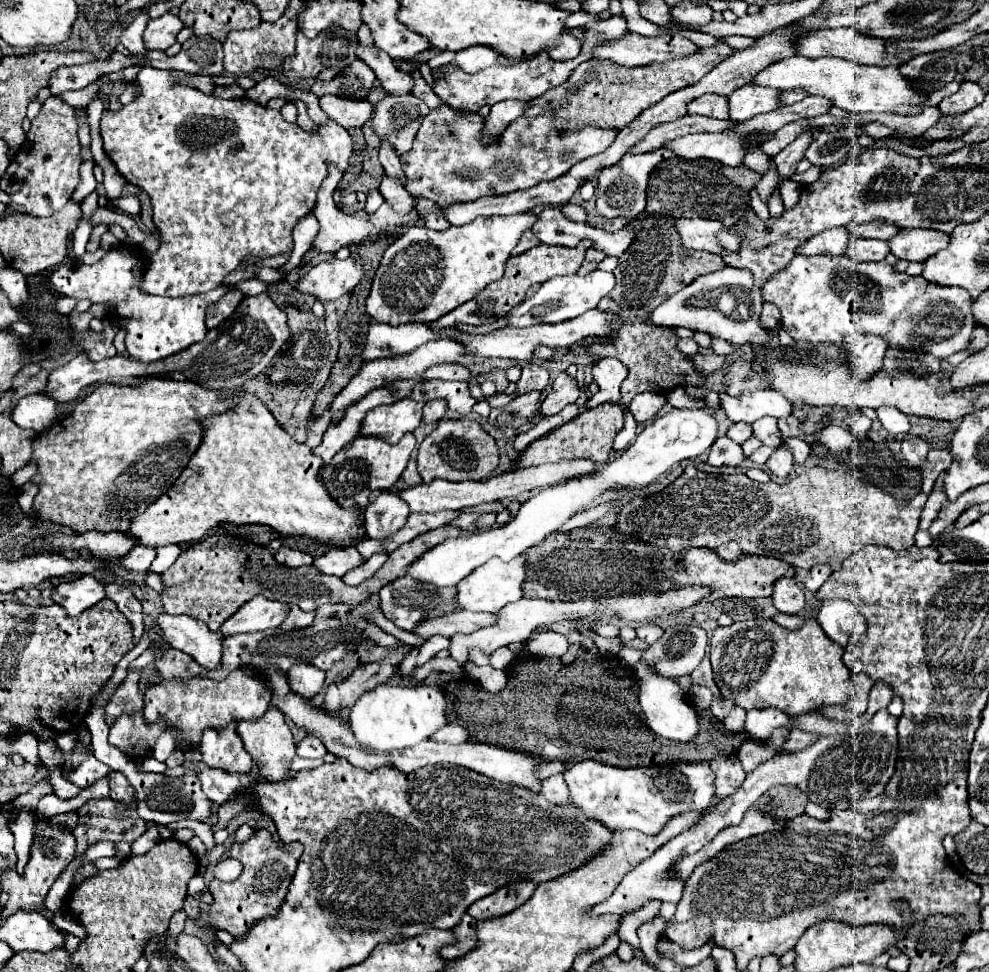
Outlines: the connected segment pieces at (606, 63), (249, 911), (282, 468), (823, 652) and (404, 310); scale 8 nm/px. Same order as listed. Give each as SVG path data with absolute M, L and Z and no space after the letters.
M717 44L711 48L703 48L687 58L635 68L619 66L611 60L593 58L579 64L563 86L557 86L547 94L543 94L541 98L529 102L527 110L523 110L523 116L531 118L539 116L541 112L553 110L555 126L559 126L559 130L579 130L583 126L605 126L609 130L623 130L623 126L627 126L633 118L637 118L647 106L657 104L661 98L665 98L675 90L699 82L729 54L733 54L733 50L727 44Z
M257 828L255 836L249 838L247 842L241 842L241 844L235 842L229 854L231 858L243 864L243 872L233 882L221 882L221 880L209 882L209 892L213 896L209 920L217 930L227 930L231 936L237 938L237 936L243 936L247 928L259 922L261 918L275 914L279 906L285 902L287 888L293 880L299 858L303 854L303 846L299 842L283 844L275 840L267 830Z
M235 390L231 392L239 398L235 406L223 414L209 416L203 420L203 442L183 474L175 480L167 494L153 502L143 514L131 520L129 536L135 536L141 546L167 546L181 542L197 542L205 534L219 530L223 524L241 526L241 524L267 524L281 532L283 536L309 536L319 538L321 542L331 542L341 548L351 546L357 540L365 538L365 528L361 510L341 508L325 490L319 480L319 468L323 466L321 458L313 454L307 444L295 442L271 416L267 406L255 398L251 392Z
M755 618L747 622L733 622L729 628L715 628L711 636L711 666L715 674L715 684L721 690L725 700L731 700L743 710L763 710L779 708L789 716L811 714L823 706L845 704L849 698L851 672L843 662L843 648L829 640L817 620L807 618L805 624L797 630L785 630L775 624L771 618Z
M521 212L513 216L489 216L489 218L481 216L463 226L449 226L443 232L435 232L425 226L411 226L385 250L377 274L373 278L371 294L367 296L367 314L373 320L391 326L421 322L421 320L435 322L437 318L461 306L463 302L475 298L489 282L499 280L503 276L503 268L507 258L511 256L513 246L517 244L521 234L533 226L533 222L535 222L535 214Z

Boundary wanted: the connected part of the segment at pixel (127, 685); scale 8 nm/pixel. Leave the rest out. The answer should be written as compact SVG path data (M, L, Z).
M131 670L125 678L125 682L115 690L115 696L111 696L111 702L105 706L105 722L111 726L119 714L135 714L133 706L137 702L143 702L143 696L139 694L137 688L139 682L139 672Z

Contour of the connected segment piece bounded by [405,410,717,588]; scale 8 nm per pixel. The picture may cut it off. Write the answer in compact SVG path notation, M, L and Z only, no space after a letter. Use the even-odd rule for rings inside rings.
M671 410L659 418L655 418L651 424L643 428L643 432L637 436L635 444L631 444L619 458L615 458L609 464L603 464L595 474L567 480L561 486L551 486L529 498L513 522L505 526L497 526L493 530L463 534L457 538L449 538L443 544L431 548L421 556L417 562L413 562L407 568L409 578L429 582L437 588L443 586L455 586L459 584L467 574L471 574L477 566L487 562L489 558L501 558L511 560L517 554L525 552L531 546L537 546L543 542L551 532L555 532L561 524L565 524L573 514L587 510L589 506L595 506L603 494L611 494L615 486L619 488L643 488L649 486L655 478L659 478L663 472L667 472L673 464L683 460L695 460L703 452L711 448L711 444L717 438L717 420L707 410Z

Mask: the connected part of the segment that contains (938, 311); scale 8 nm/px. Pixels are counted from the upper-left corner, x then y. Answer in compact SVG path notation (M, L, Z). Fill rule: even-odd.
M795 256L791 264L781 270L771 282L763 286L763 300L775 304L781 310L781 328L797 342L809 342L811 346L833 344L839 350L837 360L849 360L851 354L845 344L845 334L873 334L887 340L889 346L923 350L935 358L947 358L969 344L973 332L971 298L963 298L963 290L955 288L925 288L929 284L923 276L907 276L895 272L887 262L853 262L843 256Z

